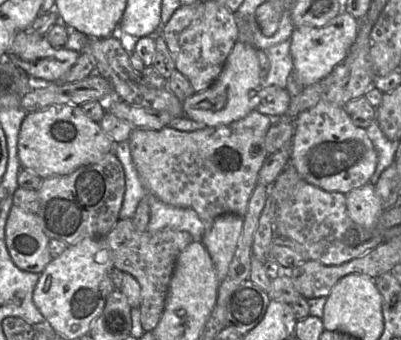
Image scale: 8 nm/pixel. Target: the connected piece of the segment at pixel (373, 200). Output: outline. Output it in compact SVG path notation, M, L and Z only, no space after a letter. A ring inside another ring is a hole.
M370 182L345 194L346 206L350 218L365 229L375 228L385 211L375 186Z

